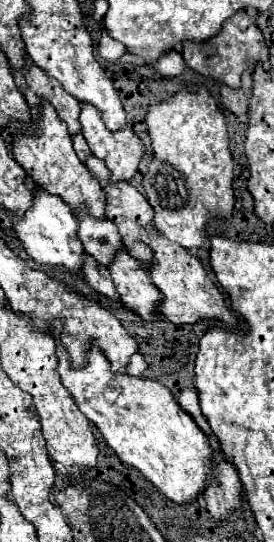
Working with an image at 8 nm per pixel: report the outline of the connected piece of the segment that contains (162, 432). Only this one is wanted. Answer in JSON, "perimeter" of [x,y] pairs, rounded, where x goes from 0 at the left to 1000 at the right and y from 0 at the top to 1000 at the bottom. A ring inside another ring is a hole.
{"perimeter":[[[226,592],[190,596],[212,688],[234,714],[277,736],[292,758],[358,788],[387,821],[416,828],[431,847],[504,865],[577,906],[642,928],[686,928],[715,921],[752,899],[752,884],[774,862],[774,832],[752,803],[715,777],[650,747],[620,718],[599,710],[482,696],[467,688],[409,688],[401,666],[380,659],[350,633],[328,633],[314,648],[314,673],[263,681],[248,648],[226,640]]]}

